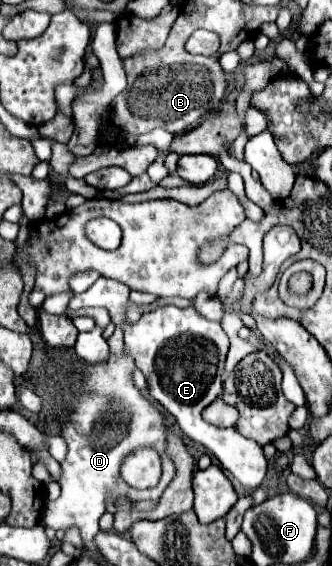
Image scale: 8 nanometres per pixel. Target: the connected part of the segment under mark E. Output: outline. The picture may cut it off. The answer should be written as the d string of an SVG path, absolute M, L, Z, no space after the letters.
M96 281L88 291L74 295L68 307L108 309L112 323L124 329L126 355L130 355L134 365L144 373L150 397L176 419L180 431L216 455L220 465L242 483L248 495L264 481L268 461L262 445L242 437L236 429L220 429L202 419L204 407L222 393L222 371L230 343L220 323L204 319L194 309L180 309L176 305L160 305L144 313L140 321L126 323L126 287L118 281Z

